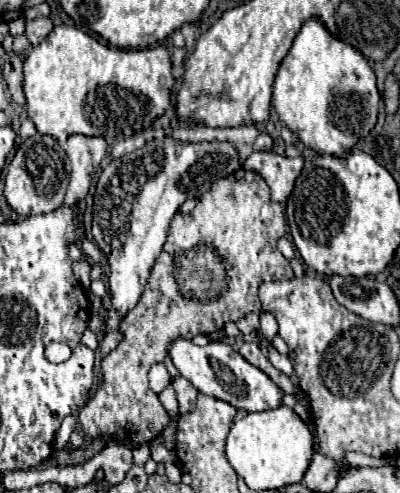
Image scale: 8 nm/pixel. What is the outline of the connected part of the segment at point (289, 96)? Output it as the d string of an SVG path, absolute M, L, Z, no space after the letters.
M310 18L282 60L272 92L280 120L314 152L346 158L352 146L376 124L380 94L370 62L352 46L330 36L320 20Z

